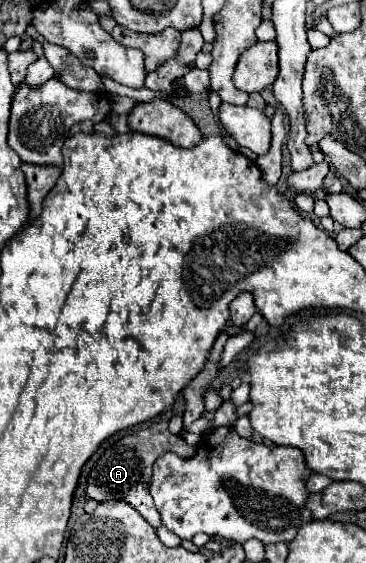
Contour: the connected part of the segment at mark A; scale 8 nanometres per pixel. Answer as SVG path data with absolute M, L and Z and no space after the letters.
M158 421L148 427L138 429L134 433L124 435L122 439L114 441L110 447L104 449L104 453L100 455L100 459L88 473L86 495L98 503L122 499L122 501L130 503L154 529L158 529L162 525L162 521L160 521L160 513L156 511L156 507L152 503L148 483L152 477L152 463L156 461L156 457L164 455L166 451L182 451L182 457L192 457L196 453L196 447L188 445L180 435L172 435L168 431L166 421Z

